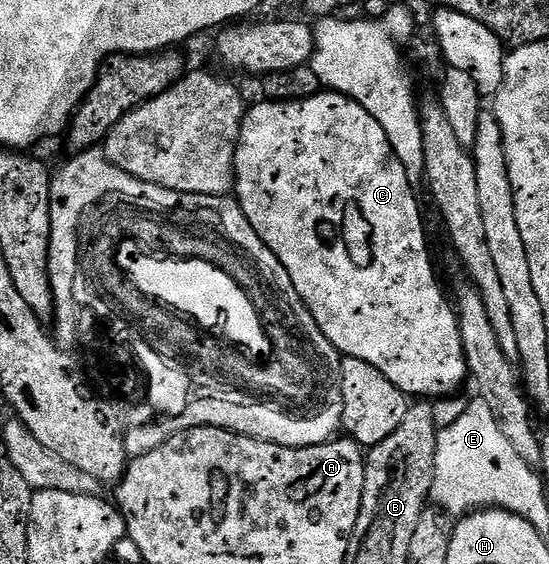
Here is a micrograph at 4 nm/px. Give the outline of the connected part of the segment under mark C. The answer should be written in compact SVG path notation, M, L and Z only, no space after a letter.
M323 89L318 94L300 101L261 102L255 107L253 104L246 112L237 155L234 158L234 191L244 217L248 217L248 225L252 225L260 241L264 241L264 245L268 245L268 249L276 253L280 265L288 269L288 277L292 277L296 293L300 293L316 325L320 325L320 333L328 337L328 341L338 350L339 355L347 359L368 361L368 365L376 365L376 369L380 369L380 373L384 373L384 377L388 377L388 381L392 381L392 385L396 385L407 397L452 394L468 379L464 345L458 328L458 313L447 292L446 295L442 292L442 287L434 276L434 263L430 260L430 247L426 244L426 227L422 224L422 211L418 208L417 197L414 196L416 187L408 181L408 173L404 173L404 165L400 165L388 141L388 133L384 133L380 121L376 121L376 117L372 117L372 113L364 109L364 105L329 89Z

